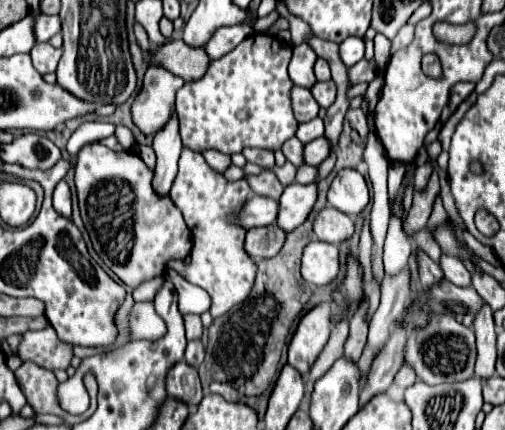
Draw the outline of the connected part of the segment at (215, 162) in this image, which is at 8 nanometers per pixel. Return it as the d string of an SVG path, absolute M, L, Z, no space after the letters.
M208 151L208 153L204 153L204 157L208 157L208 159L206 159L208 165L210 165L214 171L218 171L218 173L224 173L224 171L230 167L230 157L224 155L224 153Z

